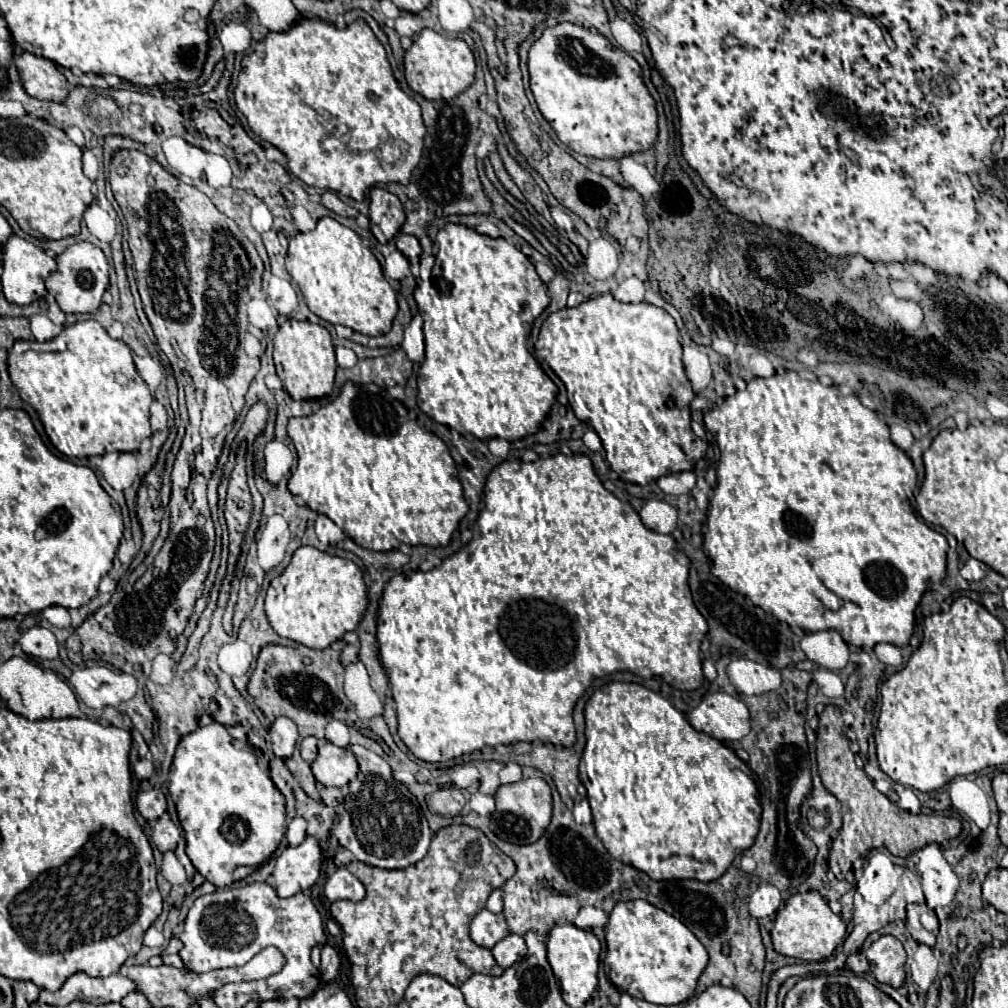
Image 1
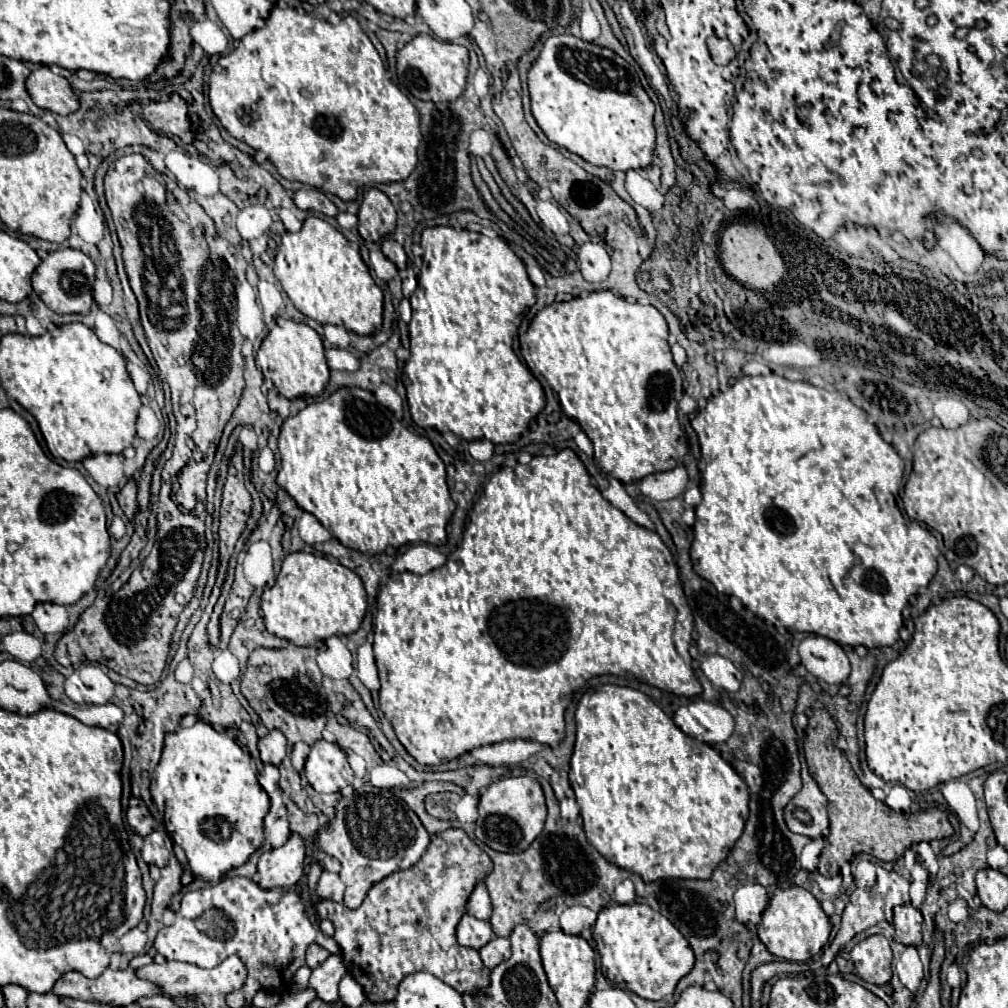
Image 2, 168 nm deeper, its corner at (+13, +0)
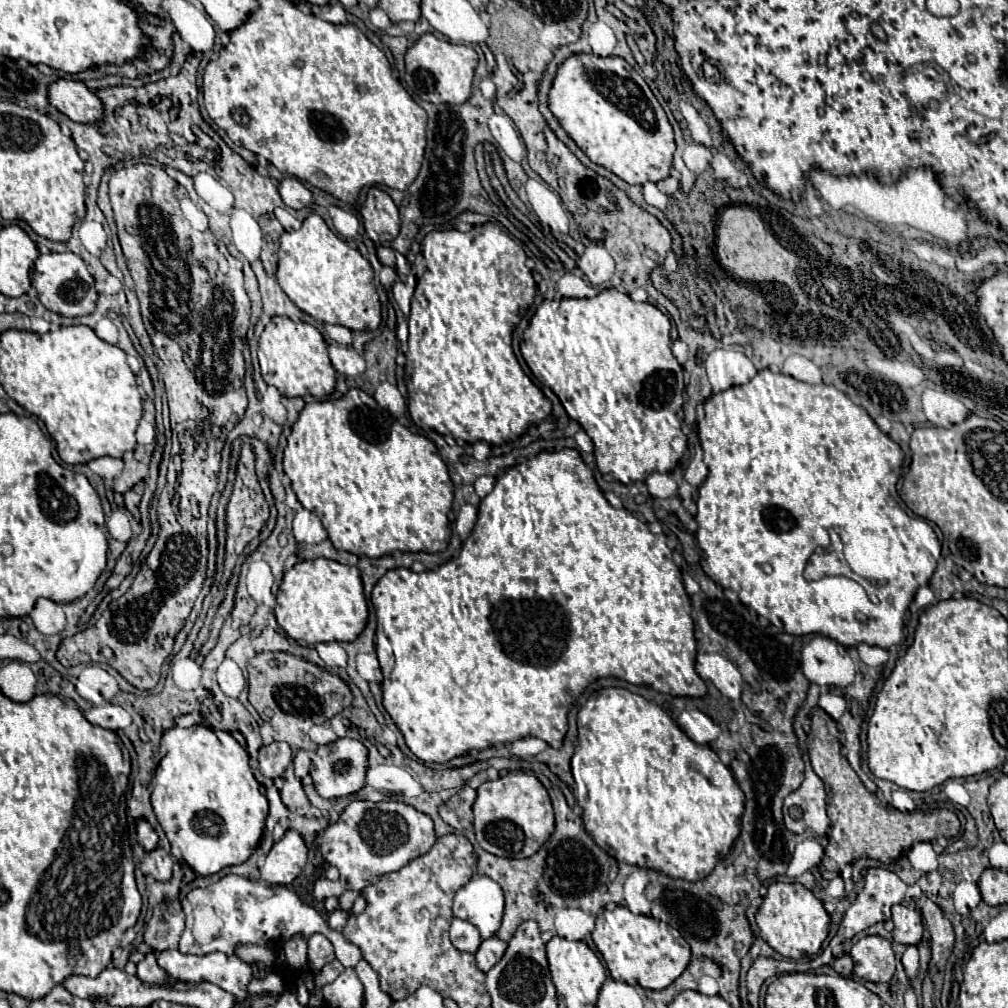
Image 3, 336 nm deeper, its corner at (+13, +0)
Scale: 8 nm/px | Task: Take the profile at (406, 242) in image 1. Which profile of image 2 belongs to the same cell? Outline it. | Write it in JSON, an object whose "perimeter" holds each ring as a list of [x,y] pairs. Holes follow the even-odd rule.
{"perimeter":[[[388,237],[388,239],[382,243],[382,253],[384,253],[390,261],[394,261],[394,263],[398,265],[398,269],[404,269],[404,267],[406,267],[406,253],[404,253],[404,251],[402,245],[396,243],[392,237]]]}

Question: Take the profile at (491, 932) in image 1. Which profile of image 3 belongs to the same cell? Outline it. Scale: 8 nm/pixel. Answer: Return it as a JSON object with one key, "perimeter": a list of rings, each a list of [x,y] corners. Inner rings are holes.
{"perimeter":[[[454,919],[452,927],[450,927],[450,941],[458,951],[466,951],[466,953],[476,953],[482,937],[478,935],[478,929],[462,919]]]}

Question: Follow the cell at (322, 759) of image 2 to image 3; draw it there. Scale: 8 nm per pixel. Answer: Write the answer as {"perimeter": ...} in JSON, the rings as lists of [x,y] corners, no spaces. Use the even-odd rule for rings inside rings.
{"perimeter":[[[350,737],[336,739],[330,745],[318,747],[312,755],[312,769],[310,769],[318,795],[324,799],[336,799],[360,791],[366,785],[366,769],[368,769],[366,761],[368,761],[368,749],[360,741]]]}

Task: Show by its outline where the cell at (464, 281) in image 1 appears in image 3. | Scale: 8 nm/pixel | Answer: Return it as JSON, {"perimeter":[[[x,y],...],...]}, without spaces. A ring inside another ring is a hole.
{"perimeter":[[[484,223],[480,225],[480,229],[472,229],[468,233],[450,229],[450,231],[432,231],[424,237],[422,241],[422,255],[426,259],[426,271],[424,275],[418,279],[416,283],[416,293],[412,299],[410,314],[408,317],[408,351],[405,356],[408,357],[404,365],[404,381],[407,387],[407,406],[408,413],[412,415],[412,421],[422,427],[422,429],[434,429],[440,435],[450,433],[455,440],[466,441],[466,443],[476,443],[476,441],[486,441],[488,445],[500,445],[504,441],[514,441],[518,439],[530,425],[540,423],[542,419],[546,419],[552,411],[552,403],[550,399],[544,397],[544,393],[530,381],[530,377],[522,371],[514,351],[512,351],[512,337],[510,337],[510,329],[514,329],[514,325],[520,321],[520,309],[526,309],[532,301],[534,301],[534,293],[536,293],[536,283],[532,279],[530,269],[526,267],[526,253],[520,245],[516,245],[498,225],[494,223]]]}

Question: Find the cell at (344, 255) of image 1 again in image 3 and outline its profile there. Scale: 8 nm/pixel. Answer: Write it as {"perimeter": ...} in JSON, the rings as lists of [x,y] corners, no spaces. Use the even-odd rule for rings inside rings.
{"perimeter":[[[310,213],[300,229],[284,233],[280,237],[276,277],[282,291],[292,299],[292,303],[300,307],[304,313],[312,315],[318,323],[344,325],[352,331],[374,331],[380,325],[380,301],[372,283],[374,279],[372,265],[360,255],[358,249],[352,249],[346,241],[334,235],[324,223],[324,219],[316,213]]]}

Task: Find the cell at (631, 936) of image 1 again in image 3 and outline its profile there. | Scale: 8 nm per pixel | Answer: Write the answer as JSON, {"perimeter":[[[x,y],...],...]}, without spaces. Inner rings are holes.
{"perimeter":[[[620,905],[612,911],[602,909],[598,913],[592,939],[616,981],[640,985],[644,989],[666,989],[676,977],[680,977],[686,963],[690,963],[690,945],[674,927],[654,917],[634,915],[628,907]]]}

